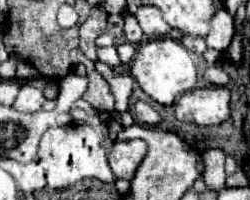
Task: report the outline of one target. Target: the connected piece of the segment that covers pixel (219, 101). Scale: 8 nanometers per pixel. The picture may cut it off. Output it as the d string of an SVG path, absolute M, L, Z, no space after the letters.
M225 87L195 89L177 99L175 115L179 121L195 125L219 125L229 119L229 91Z

